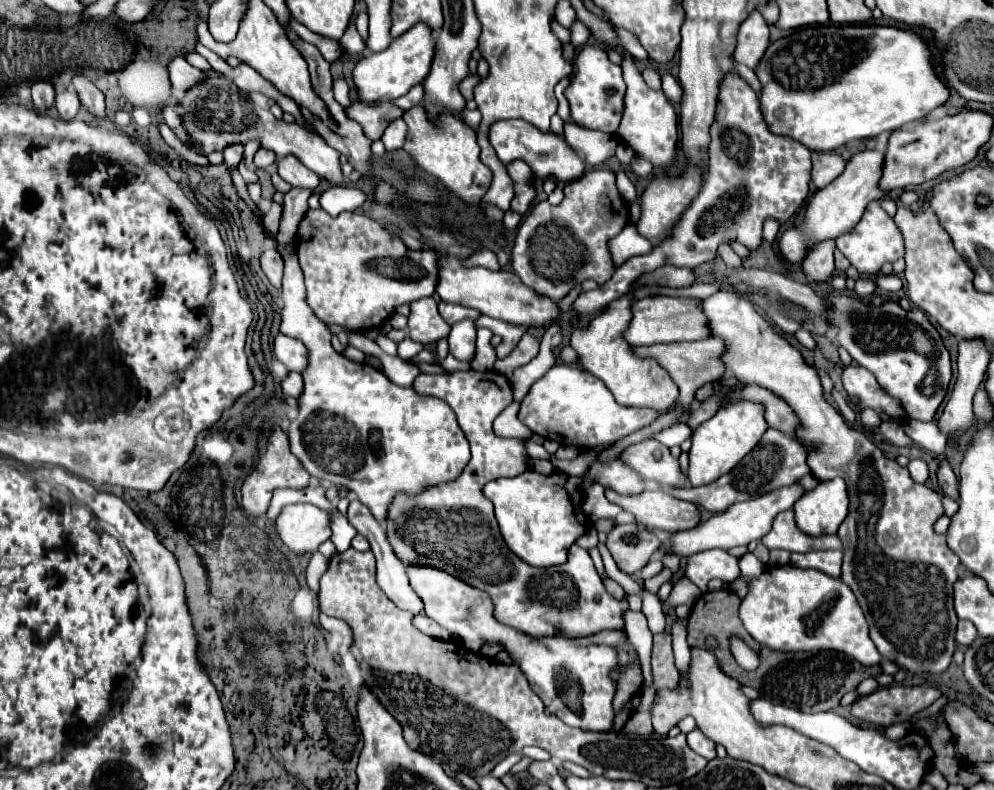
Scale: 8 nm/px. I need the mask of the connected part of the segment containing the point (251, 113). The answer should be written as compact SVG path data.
M222 74L208 76L208 80L202 80L194 88L190 88L178 106L186 110L182 114L182 124L190 136L186 146L196 154L208 156L210 152L224 150L232 144L246 144L250 140L256 140L262 148L274 150L278 156L296 156L300 162L306 164L306 168L310 168L312 172L316 172L332 184L342 182L338 162L340 154L334 148L330 148L318 134L306 132L296 122L292 122L292 126L286 126L284 120L276 120L270 114L270 110L254 104L240 88L236 88L232 80L228 80Z

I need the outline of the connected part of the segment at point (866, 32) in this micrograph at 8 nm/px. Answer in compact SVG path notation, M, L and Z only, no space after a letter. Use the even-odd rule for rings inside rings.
M806 26L772 42L754 72L762 84L758 100L768 130L788 136L814 152L838 150L852 140L868 140L882 132L894 132L942 106L950 92L932 70L924 40L914 32L890 26Z

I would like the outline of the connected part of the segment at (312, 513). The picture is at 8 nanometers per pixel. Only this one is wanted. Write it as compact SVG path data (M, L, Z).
M294 504L282 508L274 520L278 540L292 554L312 554L330 538L328 514L312 504Z

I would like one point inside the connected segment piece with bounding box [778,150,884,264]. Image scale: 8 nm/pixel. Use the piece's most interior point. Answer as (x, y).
(837, 208)

